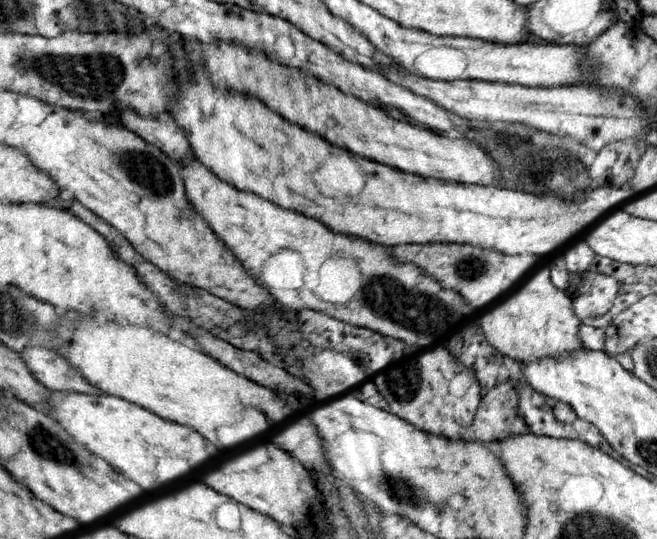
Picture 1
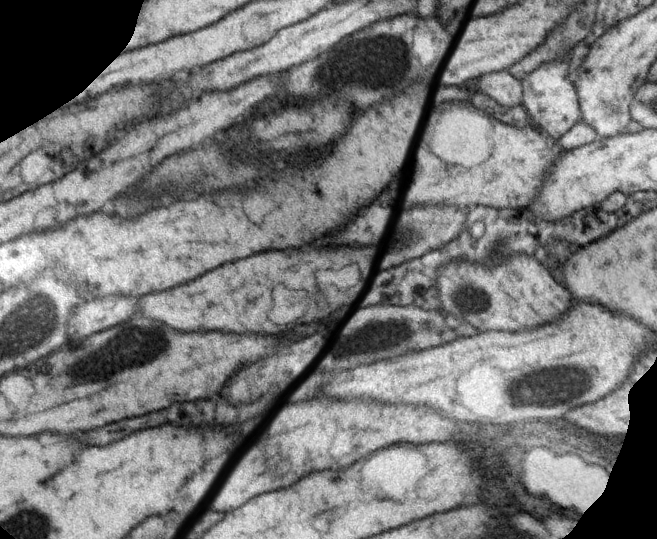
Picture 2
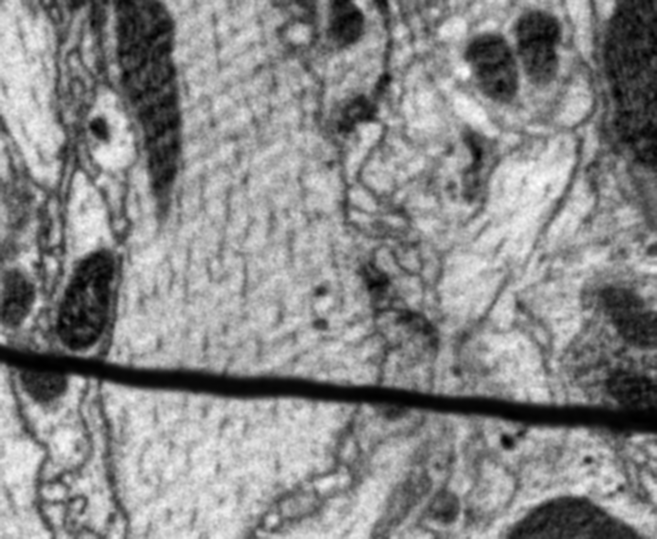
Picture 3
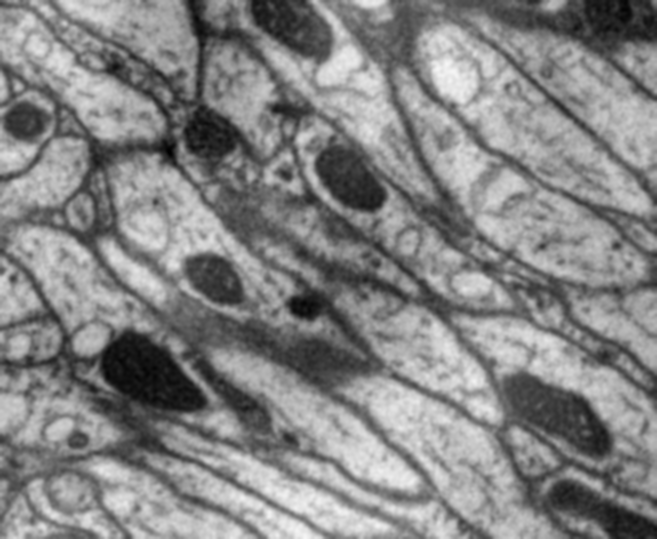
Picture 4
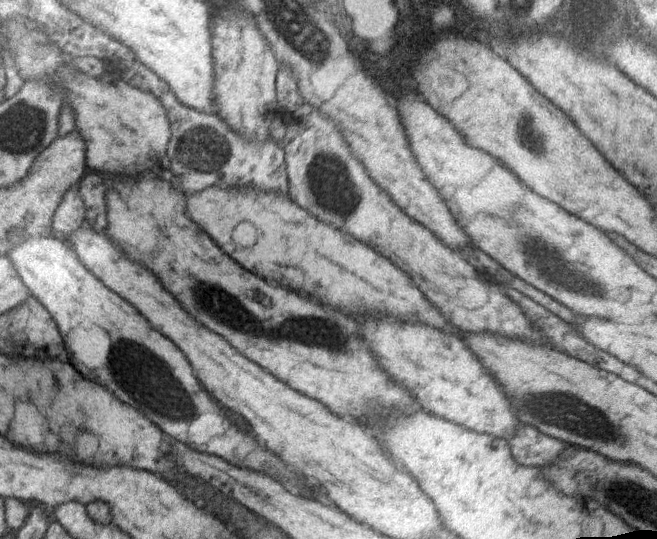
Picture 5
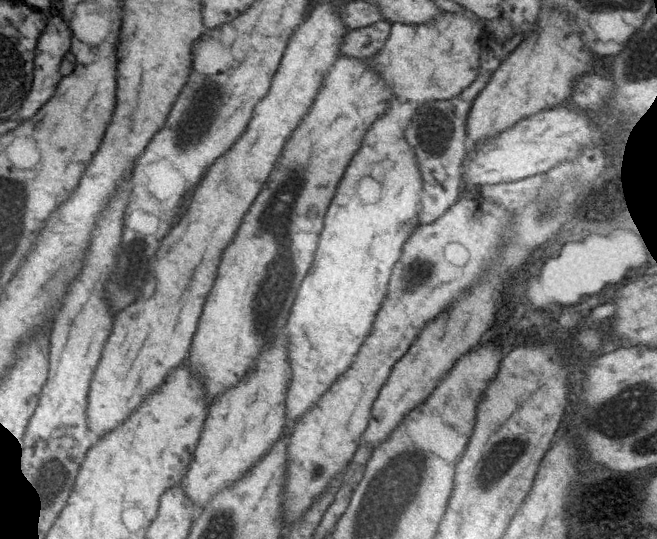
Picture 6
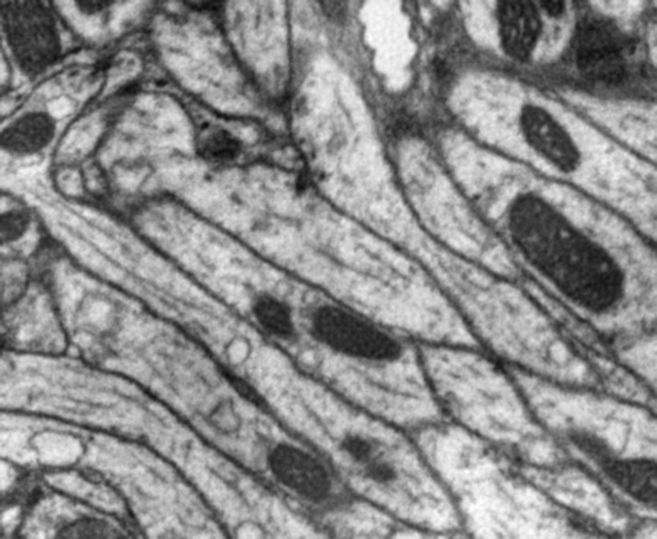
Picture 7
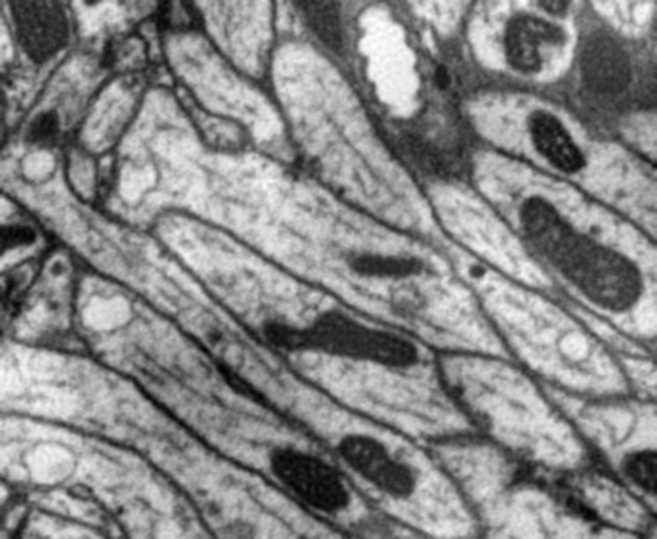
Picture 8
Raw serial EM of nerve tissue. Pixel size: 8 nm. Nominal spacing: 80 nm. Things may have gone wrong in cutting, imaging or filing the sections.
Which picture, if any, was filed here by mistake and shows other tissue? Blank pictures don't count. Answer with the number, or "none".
3

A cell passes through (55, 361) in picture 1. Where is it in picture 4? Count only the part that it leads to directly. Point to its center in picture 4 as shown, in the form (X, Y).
(634, 230)

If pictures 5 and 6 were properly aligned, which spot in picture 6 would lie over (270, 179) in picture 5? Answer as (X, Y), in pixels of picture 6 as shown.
(420, 207)

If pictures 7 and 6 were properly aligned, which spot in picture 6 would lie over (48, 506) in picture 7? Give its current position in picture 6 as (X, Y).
(25, 23)

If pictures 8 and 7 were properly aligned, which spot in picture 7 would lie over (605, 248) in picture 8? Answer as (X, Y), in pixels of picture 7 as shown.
(600, 248)

